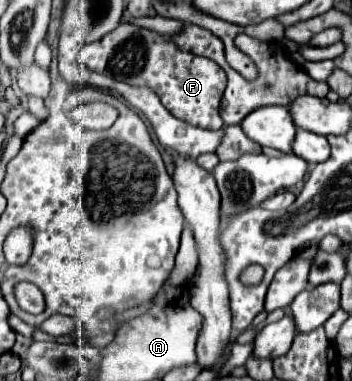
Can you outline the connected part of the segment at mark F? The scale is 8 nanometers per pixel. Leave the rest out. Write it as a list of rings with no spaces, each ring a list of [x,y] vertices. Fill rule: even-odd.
[[[120,24],[102,40],[86,44],[80,50],[78,60],[98,74],[106,74],[130,86],[146,86],[154,90],[170,114],[184,122],[206,130],[220,130],[224,126],[218,114],[220,98],[226,88],[224,70],[208,58],[178,48],[172,38],[136,24]]]

